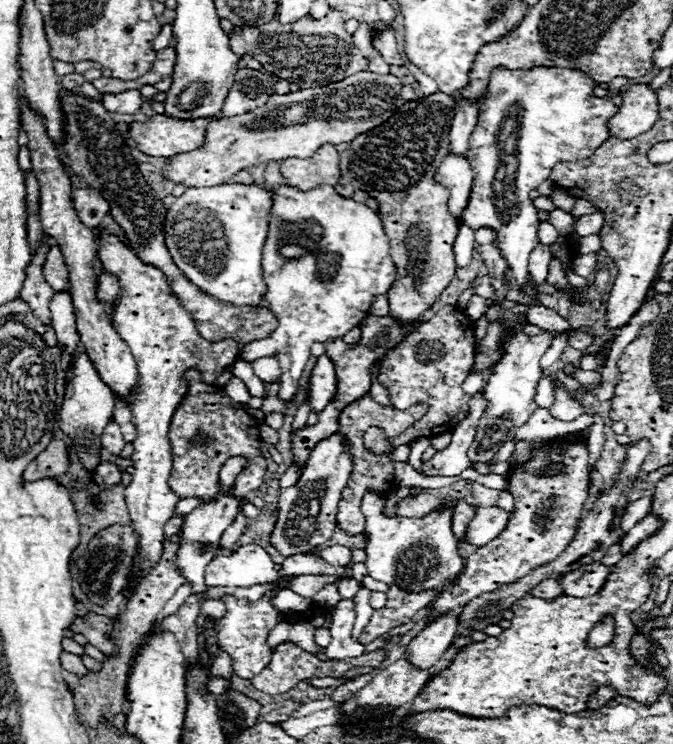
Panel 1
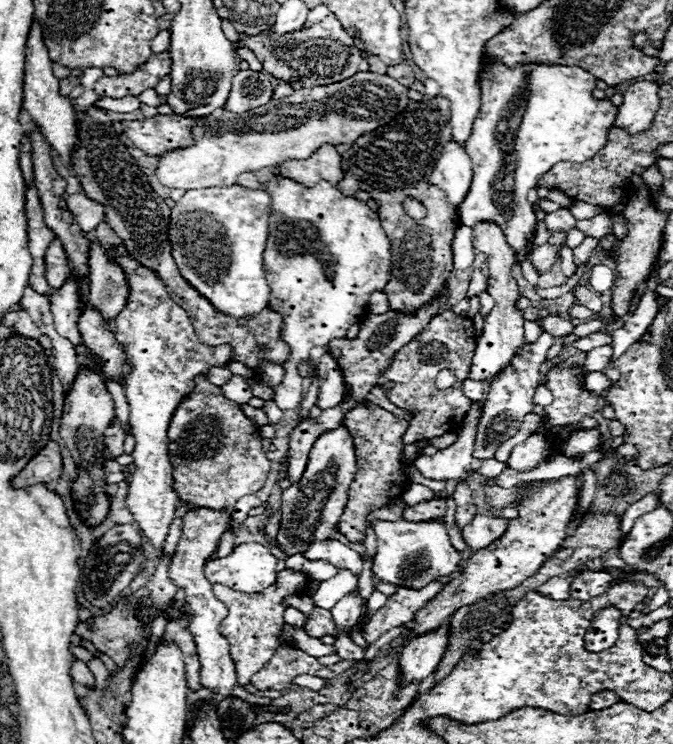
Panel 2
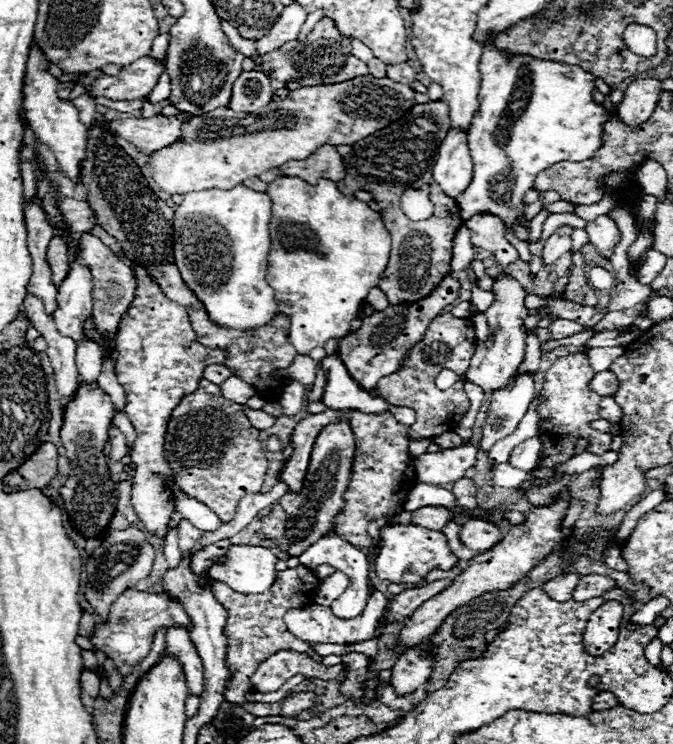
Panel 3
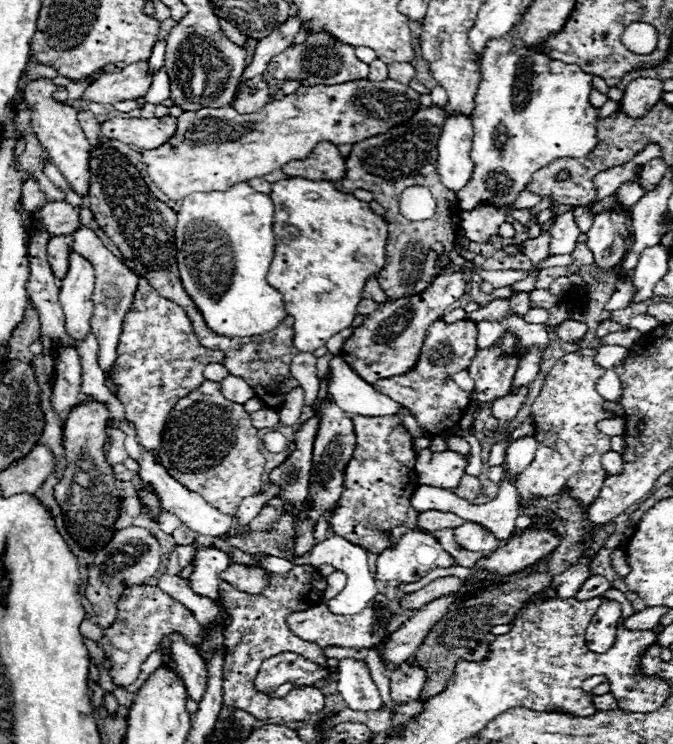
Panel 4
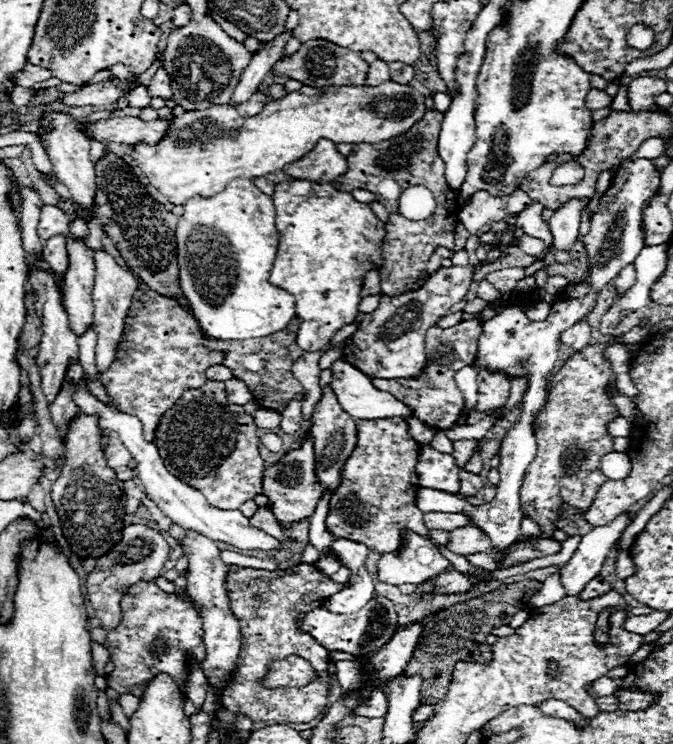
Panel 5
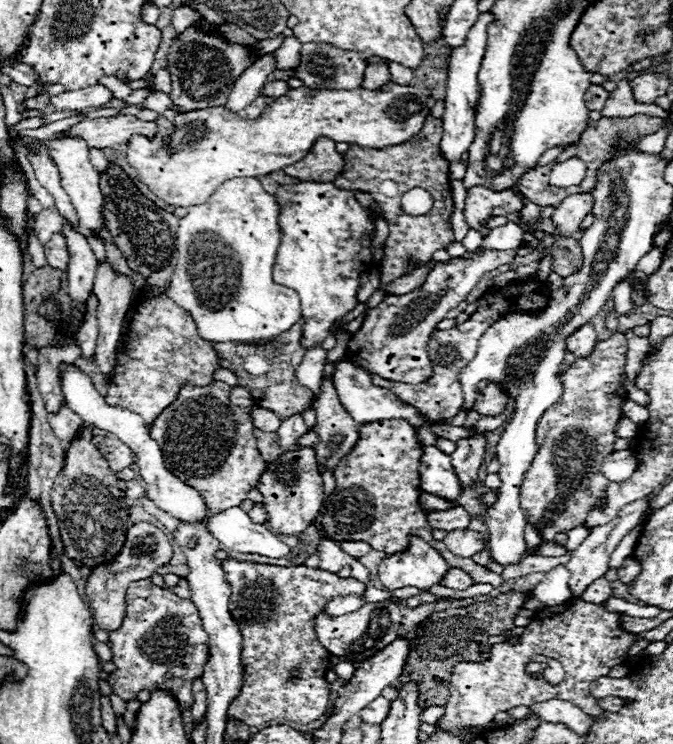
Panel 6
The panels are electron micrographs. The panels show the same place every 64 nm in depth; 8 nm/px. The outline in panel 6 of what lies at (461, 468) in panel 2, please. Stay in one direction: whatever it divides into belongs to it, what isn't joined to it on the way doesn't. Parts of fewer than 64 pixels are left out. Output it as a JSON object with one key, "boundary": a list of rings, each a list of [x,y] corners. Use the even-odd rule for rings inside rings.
{"boundary":[[[424,446],[422,448],[422,464],[420,464],[420,488],[440,496],[444,500],[456,502],[462,486],[460,480],[450,464],[450,456],[438,450],[436,446]]]}

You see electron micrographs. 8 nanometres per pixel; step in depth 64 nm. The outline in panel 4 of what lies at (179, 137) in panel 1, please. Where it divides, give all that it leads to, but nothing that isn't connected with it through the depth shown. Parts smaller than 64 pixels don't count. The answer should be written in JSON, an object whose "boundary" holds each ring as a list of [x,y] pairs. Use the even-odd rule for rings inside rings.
{"boundary":[[[110,118],[100,124],[100,130],[104,138],[152,150],[176,132],[176,118]]]}

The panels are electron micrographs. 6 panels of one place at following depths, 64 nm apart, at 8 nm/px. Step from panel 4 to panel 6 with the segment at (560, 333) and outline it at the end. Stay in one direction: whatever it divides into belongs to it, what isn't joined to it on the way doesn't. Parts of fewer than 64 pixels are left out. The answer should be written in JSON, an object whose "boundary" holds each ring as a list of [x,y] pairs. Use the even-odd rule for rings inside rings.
{"boundary":[[[586,324],[582,326],[580,330],[576,330],[570,340],[566,340],[566,346],[568,350],[576,356],[576,358],[584,358],[584,356],[590,356],[594,346],[596,346],[596,330],[592,324]]]}

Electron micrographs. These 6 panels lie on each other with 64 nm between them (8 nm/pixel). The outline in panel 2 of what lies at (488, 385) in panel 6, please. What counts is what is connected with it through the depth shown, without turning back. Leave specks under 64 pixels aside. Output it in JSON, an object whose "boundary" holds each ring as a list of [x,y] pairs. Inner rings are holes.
{"boundary":[[[490,222],[474,224],[472,230],[474,230],[474,248],[484,252],[488,258],[488,268],[490,268],[488,294],[494,298],[494,308],[486,316],[484,334],[476,340],[476,352],[472,358],[468,378],[480,382],[488,382],[488,380],[492,382],[512,362],[518,348],[524,344],[524,312],[516,308],[516,302],[520,298],[520,288],[510,274],[510,268],[514,266],[514,250],[506,242],[504,232],[500,232],[500,228],[492,226]]]}

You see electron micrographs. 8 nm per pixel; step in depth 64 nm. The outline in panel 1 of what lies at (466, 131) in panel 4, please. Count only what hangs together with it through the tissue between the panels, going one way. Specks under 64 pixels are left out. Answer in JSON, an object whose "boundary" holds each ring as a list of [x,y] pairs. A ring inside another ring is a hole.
{"boundary":[[[448,152],[446,160],[438,166],[436,180],[450,190],[450,212],[458,218],[458,224],[462,224],[462,210],[468,204],[474,180],[468,158]]]}

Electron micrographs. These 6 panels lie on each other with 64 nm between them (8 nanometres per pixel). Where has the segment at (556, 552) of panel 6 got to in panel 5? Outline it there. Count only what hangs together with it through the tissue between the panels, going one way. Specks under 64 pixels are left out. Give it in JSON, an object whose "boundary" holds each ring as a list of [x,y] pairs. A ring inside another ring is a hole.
{"boundary":[[[534,538],[534,540],[524,540],[516,546],[512,546],[506,556],[502,560],[498,560],[498,564],[502,568],[508,568],[512,564],[520,564],[520,562],[528,562],[528,560],[534,560],[534,558],[542,558],[542,556],[550,556],[550,554],[556,554],[560,552],[560,542],[548,538]]]}

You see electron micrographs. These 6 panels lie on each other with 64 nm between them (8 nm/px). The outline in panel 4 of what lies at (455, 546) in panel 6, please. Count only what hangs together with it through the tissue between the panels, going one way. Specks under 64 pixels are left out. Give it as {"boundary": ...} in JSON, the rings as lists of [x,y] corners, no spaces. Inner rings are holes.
{"boundary":[[[466,522],[462,524],[462,528],[456,528],[454,540],[464,550],[484,552],[484,554],[490,554],[500,546],[500,542],[484,526],[474,524],[474,522]]]}

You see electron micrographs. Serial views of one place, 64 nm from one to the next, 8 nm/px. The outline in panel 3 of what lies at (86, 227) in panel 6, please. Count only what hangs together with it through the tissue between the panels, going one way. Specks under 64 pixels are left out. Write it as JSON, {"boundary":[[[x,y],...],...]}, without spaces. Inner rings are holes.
{"boundary":[[[32,44],[28,64],[26,64],[26,78],[24,78],[24,114],[26,114],[26,122],[30,124],[36,138],[54,152],[60,170],[72,182],[80,182],[82,160],[86,158],[88,130],[78,120],[78,110],[68,100],[60,100],[56,96],[58,80],[52,74],[46,72],[46,66],[48,66],[48,62],[46,62],[44,54],[36,48],[36,44]]]}

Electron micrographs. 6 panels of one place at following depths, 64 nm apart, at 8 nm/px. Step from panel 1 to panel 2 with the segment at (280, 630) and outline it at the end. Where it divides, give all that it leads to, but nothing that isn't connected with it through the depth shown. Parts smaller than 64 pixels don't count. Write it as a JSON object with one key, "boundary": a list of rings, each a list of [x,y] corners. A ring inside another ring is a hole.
{"boundary":[[[286,626],[284,632],[286,632],[286,636],[288,636],[290,640],[294,640],[294,644],[296,644],[300,650],[304,650],[304,652],[310,654],[310,656],[320,658],[336,652],[334,645],[323,644],[320,640],[316,640],[316,638],[308,638],[302,630],[296,630],[296,628]]]}

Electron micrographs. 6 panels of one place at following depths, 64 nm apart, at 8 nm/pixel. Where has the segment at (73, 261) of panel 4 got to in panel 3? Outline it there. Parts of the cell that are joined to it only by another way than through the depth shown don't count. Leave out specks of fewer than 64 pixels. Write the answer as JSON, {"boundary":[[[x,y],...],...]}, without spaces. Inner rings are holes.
{"boundary":[[[72,260],[66,280],[58,286],[58,312],[54,312],[56,328],[62,336],[84,340],[82,324],[92,316],[92,274],[90,268]]]}

